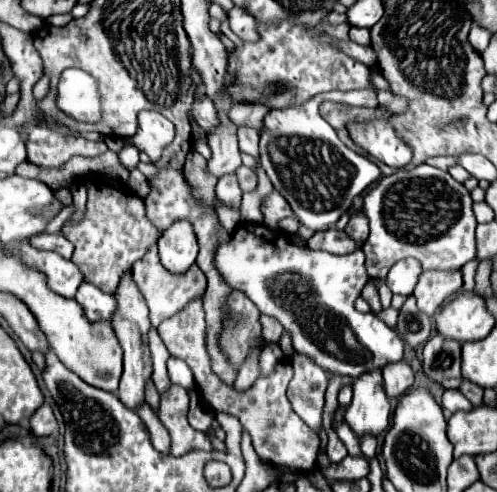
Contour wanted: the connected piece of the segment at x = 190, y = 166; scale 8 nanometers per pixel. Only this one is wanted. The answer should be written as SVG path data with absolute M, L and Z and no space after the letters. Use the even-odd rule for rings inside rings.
M190 151L186 155L186 165L184 165L184 173L186 173L186 179L190 181L192 189L194 189L194 195L200 199L200 201L206 201L206 205L214 207L214 187L218 183L218 179L214 175L208 173L208 167L206 167L206 159L198 153L198 151Z

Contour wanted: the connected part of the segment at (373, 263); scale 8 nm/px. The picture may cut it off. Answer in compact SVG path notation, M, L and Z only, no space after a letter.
M418 165L418 167L410 169L410 171L408 171L408 169L400 169L400 171L396 171L396 173L390 175L390 177L382 177L382 179L366 193L366 197L364 197L364 213L366 213L366 217L370 219L370 237L368 237L368 241L364 243L362 251L364 251L364 255L366 255L366 271L368 271L370 279L384 279L384 277L388 275L390 267L392 267L394 263L398 263L400 259L406 259L406 257L418 259L418 261L422 263L422 269L424 269L424 271L426 271L426 269L460 269L464 263L476 259L476 239L474 239L476 219L474 219L474 215L472 215L472 199L470 199L468 189L466 189L462 183L458 183L448 171L442 171L442 169L436 169L436 167L430 167L430 165Z

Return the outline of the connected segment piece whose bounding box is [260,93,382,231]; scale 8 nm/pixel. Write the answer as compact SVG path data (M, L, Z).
M320 93L302 105L272 109L260 129L260 163L266 169L274 189L290 203L302 225L324 231L332 227L352 205L354 197L364 193L380 179L380 167L364 155L348 149L320 117L318 105L328 99Z

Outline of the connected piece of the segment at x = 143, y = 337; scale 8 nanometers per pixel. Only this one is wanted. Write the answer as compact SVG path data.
M126 271L120 279L118 289L112 295L116 299L116 311L112 313L112 329L118 337L120 347L124 349L124 373L120 379L120 391L118 399L128 407L136 409L144 401L144 387L146 381L152 377L152 359L150 359L150 349L148 349L148 329L150 329L150 319L148 319L148 309L142 293L138 291L136 283L132 281L132 273Z

